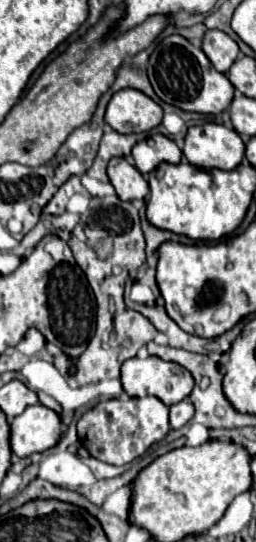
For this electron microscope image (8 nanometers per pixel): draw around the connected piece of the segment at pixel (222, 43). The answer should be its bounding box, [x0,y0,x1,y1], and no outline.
[202,29,240,73]

